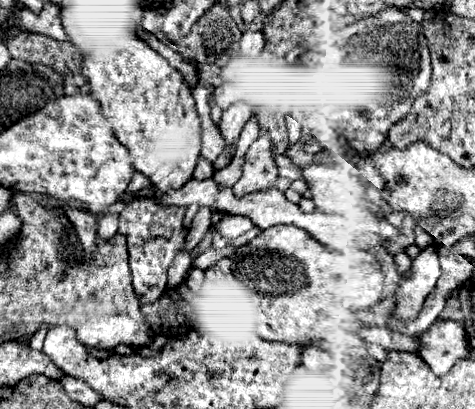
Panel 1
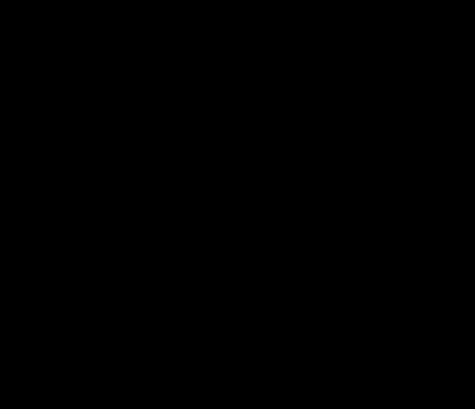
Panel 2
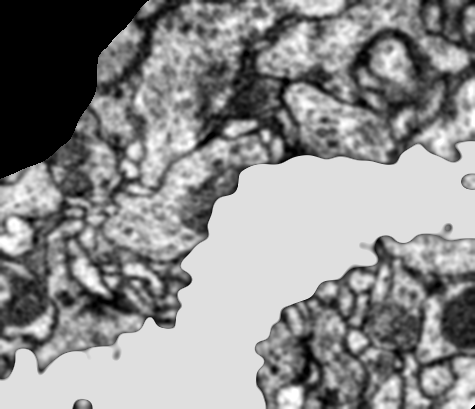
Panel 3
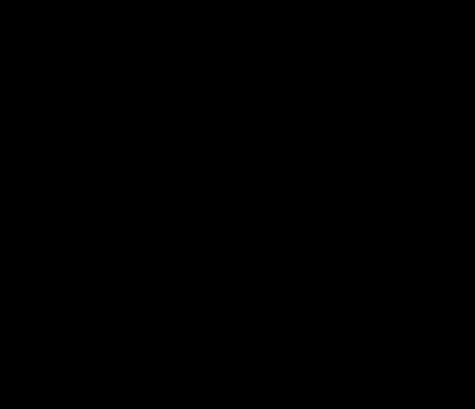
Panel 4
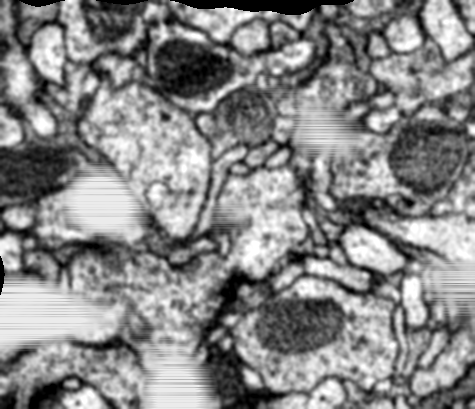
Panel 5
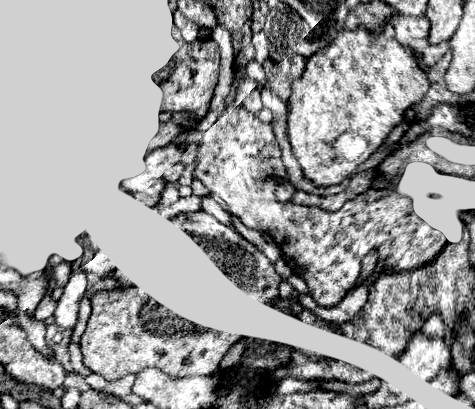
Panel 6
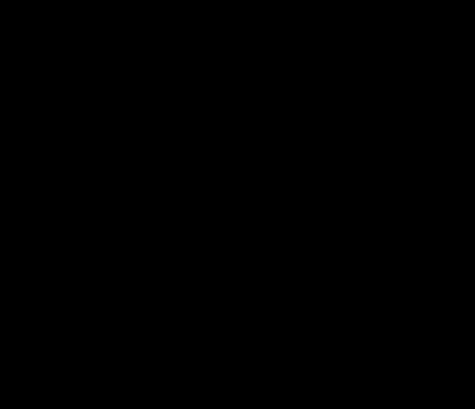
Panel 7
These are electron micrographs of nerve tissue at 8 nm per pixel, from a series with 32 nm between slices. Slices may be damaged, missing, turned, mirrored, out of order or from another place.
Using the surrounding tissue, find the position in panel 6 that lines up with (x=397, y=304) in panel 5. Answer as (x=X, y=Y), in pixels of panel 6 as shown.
(x=87, y=302)

